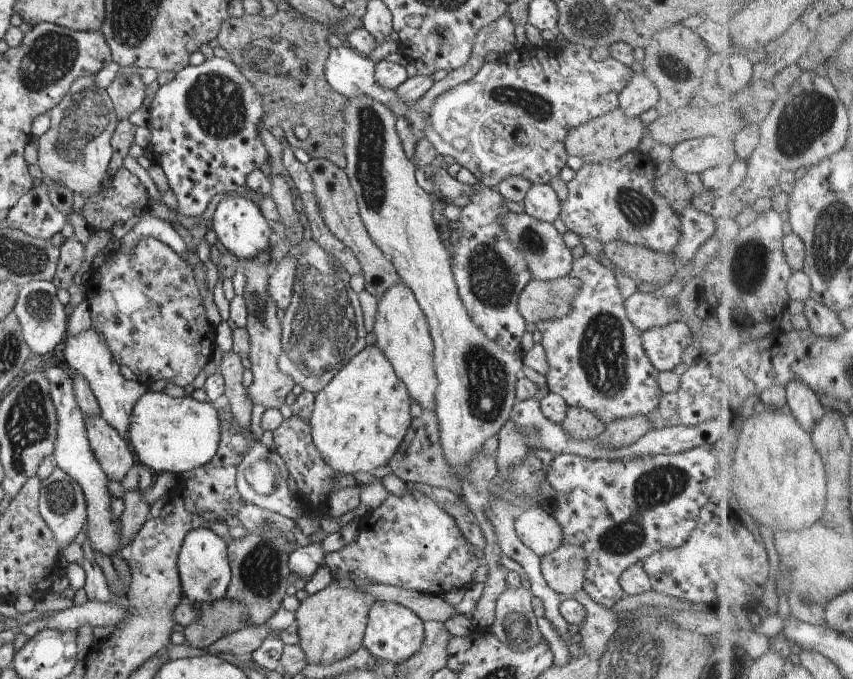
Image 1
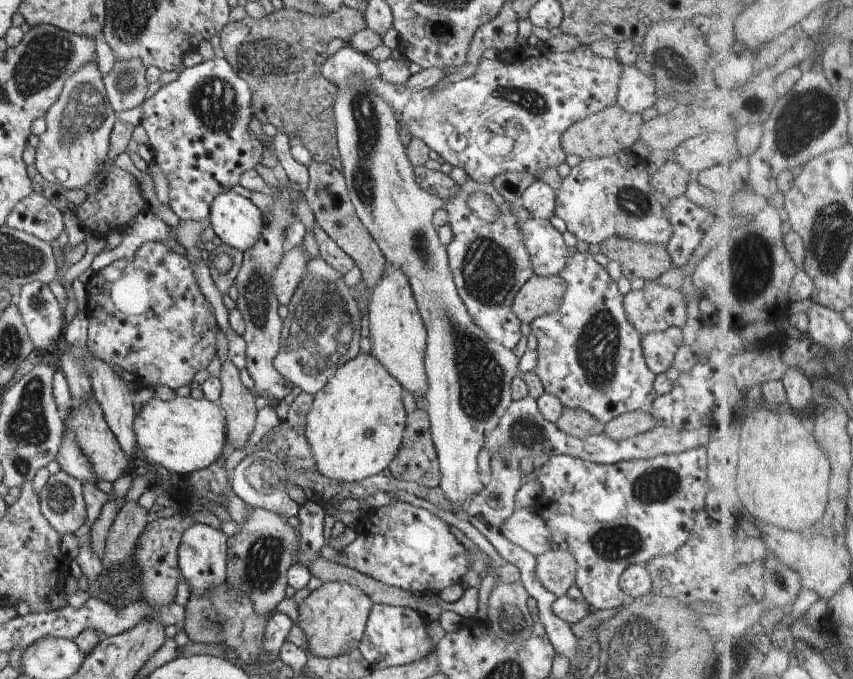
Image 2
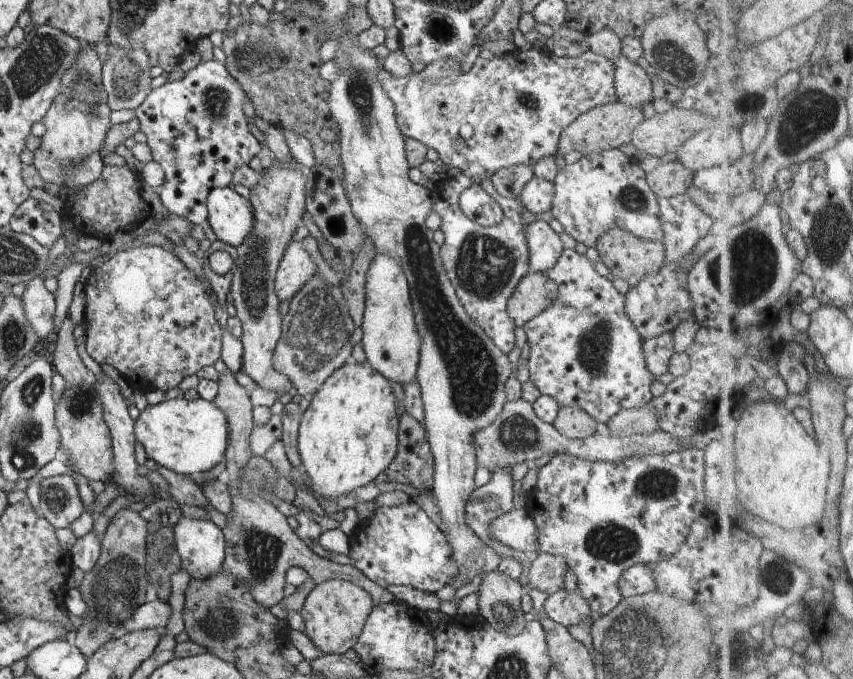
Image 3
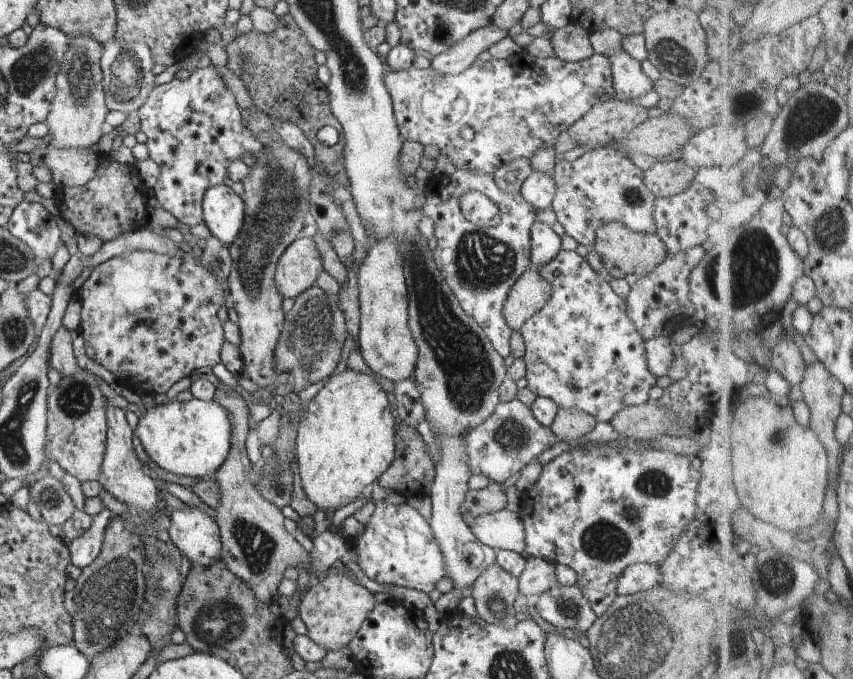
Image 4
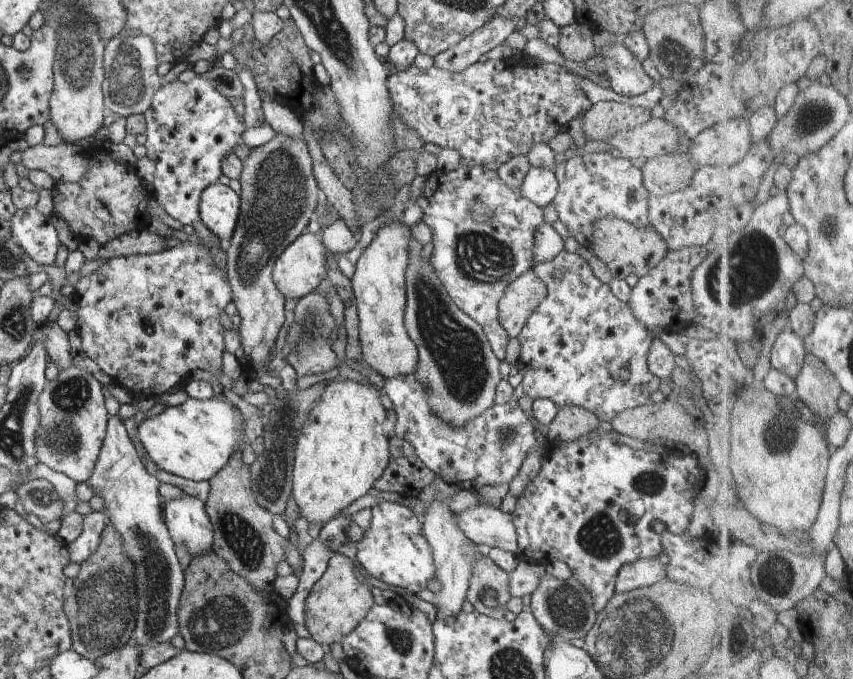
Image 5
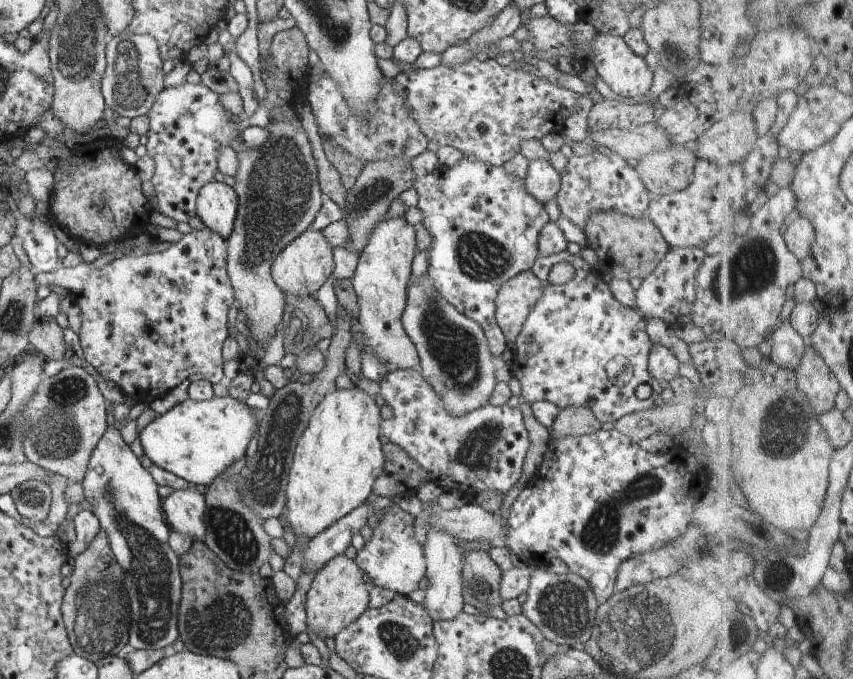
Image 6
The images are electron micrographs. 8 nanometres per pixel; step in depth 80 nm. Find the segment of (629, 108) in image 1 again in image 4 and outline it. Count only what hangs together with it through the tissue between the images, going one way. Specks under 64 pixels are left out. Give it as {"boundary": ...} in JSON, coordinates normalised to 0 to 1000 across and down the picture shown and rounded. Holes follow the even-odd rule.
{"boundary":[[[729,74],[725,80],[719,80],[714,90],[722,144],[727,149],[743,147],[766,133],[766,119],[753,105],[750,93],[734,75]]]}

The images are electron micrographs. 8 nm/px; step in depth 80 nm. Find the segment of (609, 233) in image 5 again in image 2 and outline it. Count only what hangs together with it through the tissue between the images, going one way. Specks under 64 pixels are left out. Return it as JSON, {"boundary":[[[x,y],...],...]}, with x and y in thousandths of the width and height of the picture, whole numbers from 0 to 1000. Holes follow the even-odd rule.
{"boundary":[[[715,348],[703,356],[703,371],[713,383],[723,386],[729,408],[736,414],[753,409],[770,412],[789,392],[781,364],[774,359],[750,358],[729,348]]]}

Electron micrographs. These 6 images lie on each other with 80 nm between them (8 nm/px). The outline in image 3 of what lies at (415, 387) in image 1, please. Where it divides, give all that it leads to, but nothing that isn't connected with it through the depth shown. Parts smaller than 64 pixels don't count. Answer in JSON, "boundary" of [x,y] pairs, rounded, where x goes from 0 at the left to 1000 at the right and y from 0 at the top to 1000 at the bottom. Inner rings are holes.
{"boundary":[[[443,373],[429,401],[428,458],[423,482],[427,490],[423,505],[434,539],[447,552],[450,552],[456,561],[469,563],[471,568],[488,563],[494,498],[488,480],[485,458],[483,457],[476,405],[461,376]]]}

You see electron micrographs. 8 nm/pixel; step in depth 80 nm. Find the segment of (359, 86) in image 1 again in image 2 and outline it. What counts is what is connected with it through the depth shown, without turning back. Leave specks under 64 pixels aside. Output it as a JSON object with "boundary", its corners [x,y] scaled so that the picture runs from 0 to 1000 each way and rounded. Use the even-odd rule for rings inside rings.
{"boundary":[[[683,65],[680,71],[675,71],[675,74],[671,74],[671,77],[664,77],[664,80],[651,77],[633,80],[633,82],[626,82],[626,85],[619,85],[618,88],[606,88],[603,94],[591,94],[589,87],[570,88],[563,85],[560,97],[558,97],[558,106],[556,106],[553,112],[549,112],[549,115],[544,115],[544,118],[537,118],[537,121],[530,121],[530,124],[525,124],[525,127],[509,127],[506,131],[497,130],[497,133],[485,134],[483,130],[478,130],[476,124],[460,124],[460,121],[453,121],[440,103],[438,91],[435,90],[434,82],[422,78],[410,68],[404,68],[383,85],[380,94],[377,94],[376,110],[382,118],[387,118],[387,122],[392,124],[393,128],[399,127],[399,124],[409,125],[409,118],[417,118],[417,115],[427,118],[427,121],[431,116],[434,133],[438,133],[448,147],[453,147],[453,150],[460,156],[465,171],[467,184],[469,187],[474,186],[482,202],[495,206],[504,221],[511,224],[530,246],[538,246],[542,247],[542,250],[546,250],[546,256],[549,256],[556,268],[572,270],[584,259],[584,256],[589,256],[589,253],[613,253],[614,250],[621,253],[627,265],[633,264],[633,253],[635,253],[635,250],[640,250],[640,247],[653,247],[658,239],[662,239],[665,228],[660,224],[658,215],[658,205],[661,194],[664,194],[671,183],[675,183],[678,177],[685,177],[687,171],[694,171],[694,168],[700,168],[715,156],[723,155],[723,137],[727,125],[727,112],[729,112],[729,93],[721,85],[703,85],[696,81],[696,77],[694,77],[688,65]]]}

